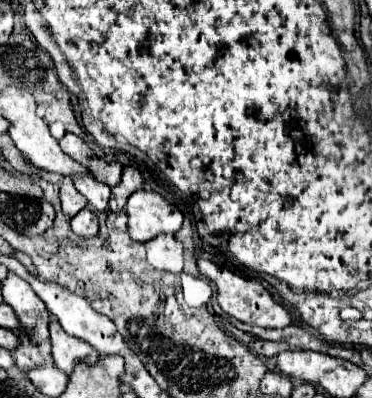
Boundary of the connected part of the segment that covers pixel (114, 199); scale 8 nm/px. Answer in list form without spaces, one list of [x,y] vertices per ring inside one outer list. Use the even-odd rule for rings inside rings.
[[[124,166],[122,182],[120,182],[116,188],[112,188],[112,196],[110,196],[108,208],[110,208],[112,212],[120,212],[120,210],[124,208],[126,200],[128,200],[136,190],[140,190],[142,184],[144,184],[144,180],[142,180],[140,172],[138,172],[136,168],[132,168],[132,166]]]

